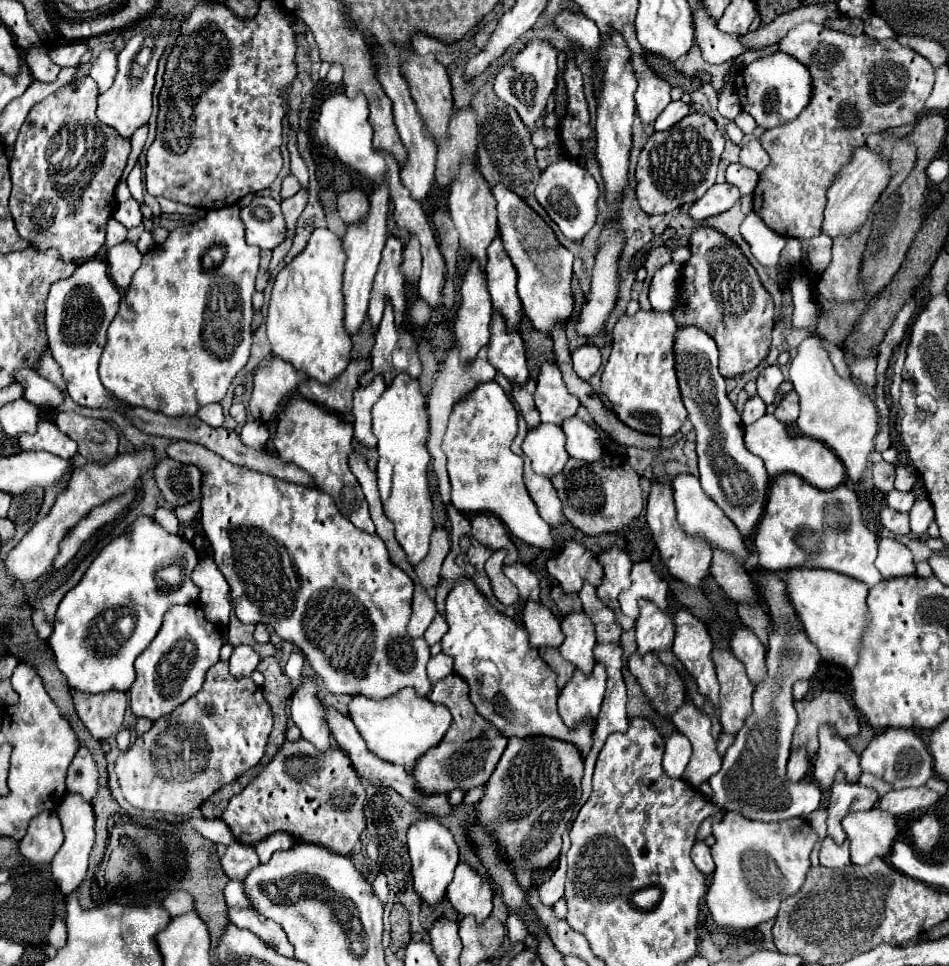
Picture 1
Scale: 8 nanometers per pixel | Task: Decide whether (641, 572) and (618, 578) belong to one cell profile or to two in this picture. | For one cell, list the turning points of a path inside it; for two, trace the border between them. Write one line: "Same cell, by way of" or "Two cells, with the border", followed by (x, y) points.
Two cells, with the border (633, 564), (629, 576), (631, 585), (623, 593), (620, 593), (618, 601), (620, 604), (620, 611), (625, 616), (631, 617), (633, 620), (635, 620)

